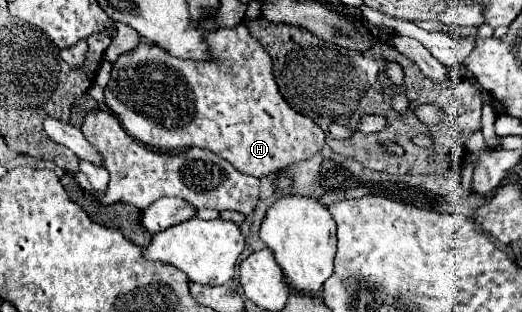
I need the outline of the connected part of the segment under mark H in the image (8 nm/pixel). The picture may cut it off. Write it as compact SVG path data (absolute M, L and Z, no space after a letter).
M243 23L231 29L209 29L205 41L211 55L211 59L205 61L171 57L157 45L141 43L113 63L111 81L105 89L105 103L133 139L157 149L205 147L227 159L241 173L255 177L277 173L321 151L325 143L323 131L309 117L293 111L281 97L273 79L269 53L249 35Z

